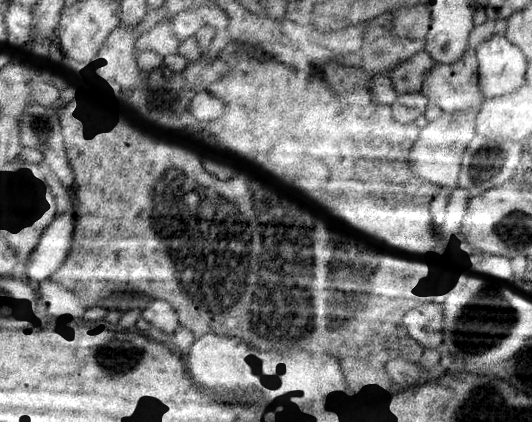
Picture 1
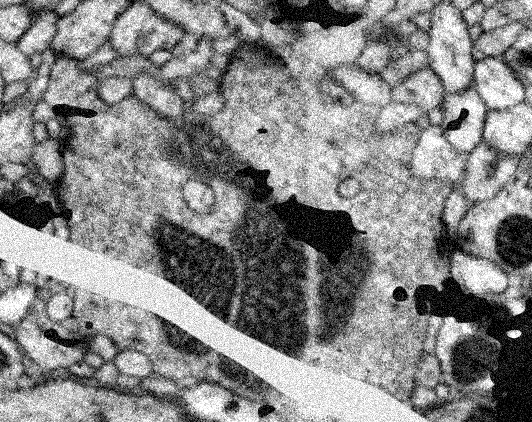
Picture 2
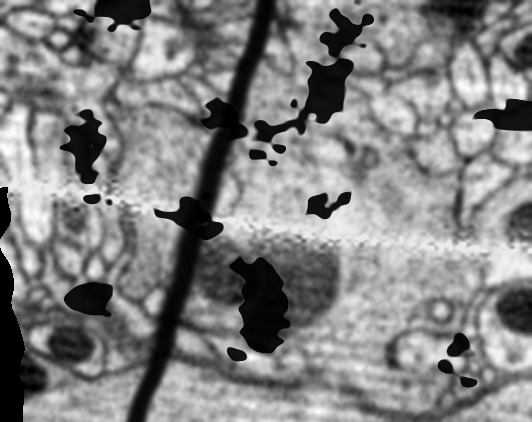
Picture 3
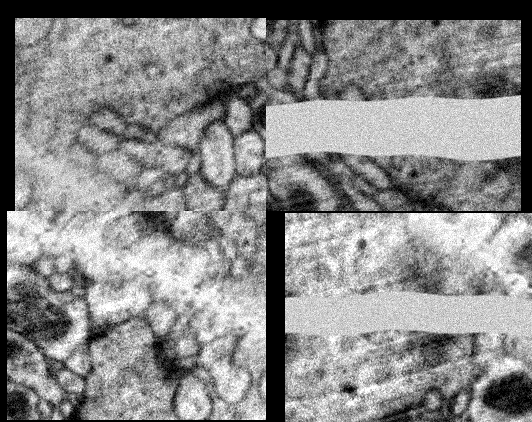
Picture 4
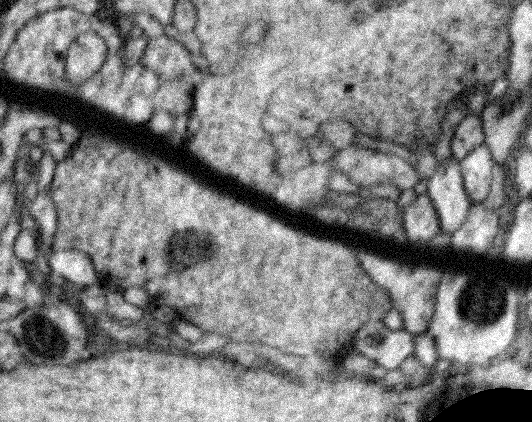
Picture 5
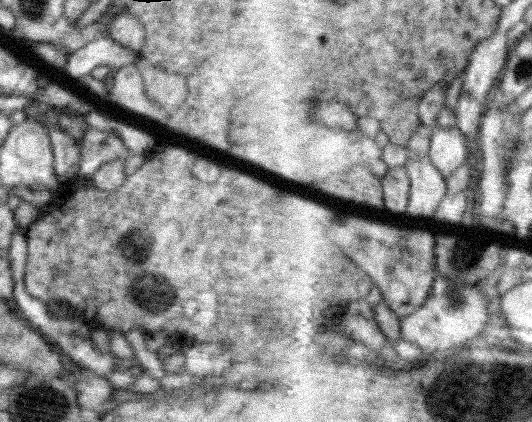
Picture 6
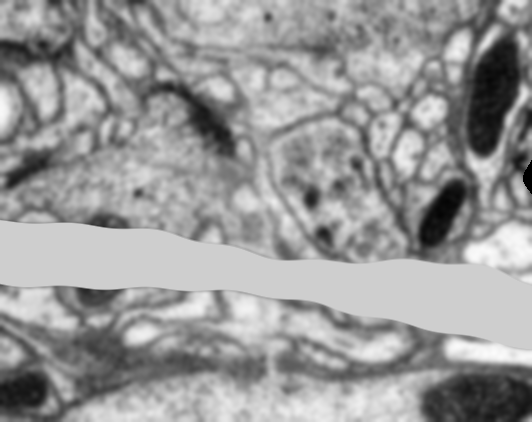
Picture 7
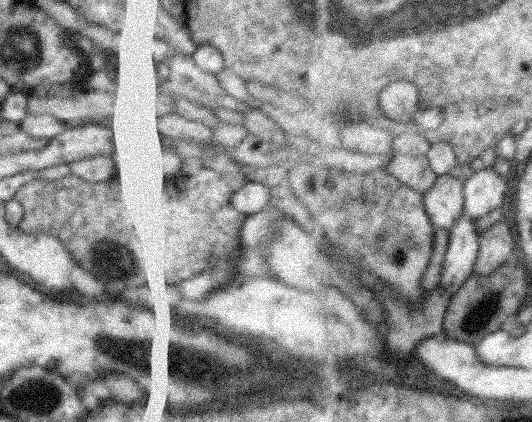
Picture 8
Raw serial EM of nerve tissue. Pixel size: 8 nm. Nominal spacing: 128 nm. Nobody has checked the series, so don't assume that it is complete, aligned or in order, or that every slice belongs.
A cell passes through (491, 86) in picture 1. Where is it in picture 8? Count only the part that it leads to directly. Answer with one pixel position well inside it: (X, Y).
(486, 191)

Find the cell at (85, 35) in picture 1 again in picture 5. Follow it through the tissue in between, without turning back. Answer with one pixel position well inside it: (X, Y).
(36, 62)

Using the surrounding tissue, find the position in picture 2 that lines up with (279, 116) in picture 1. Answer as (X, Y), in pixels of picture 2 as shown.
(285, 114)

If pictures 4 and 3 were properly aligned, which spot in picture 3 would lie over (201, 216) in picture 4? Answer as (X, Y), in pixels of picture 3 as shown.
(229, 1)

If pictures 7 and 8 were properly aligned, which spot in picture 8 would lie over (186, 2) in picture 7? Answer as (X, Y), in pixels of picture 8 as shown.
(264, 40)

